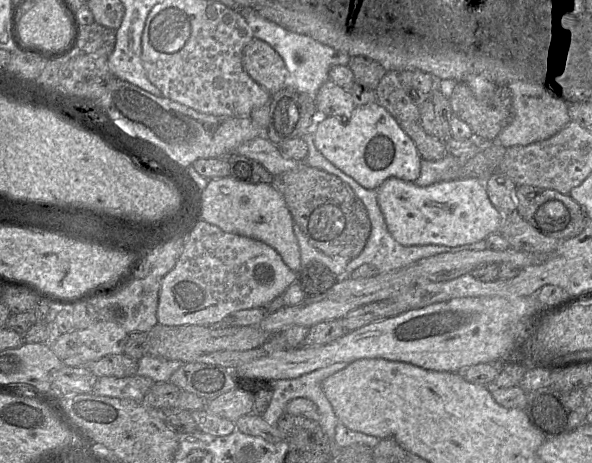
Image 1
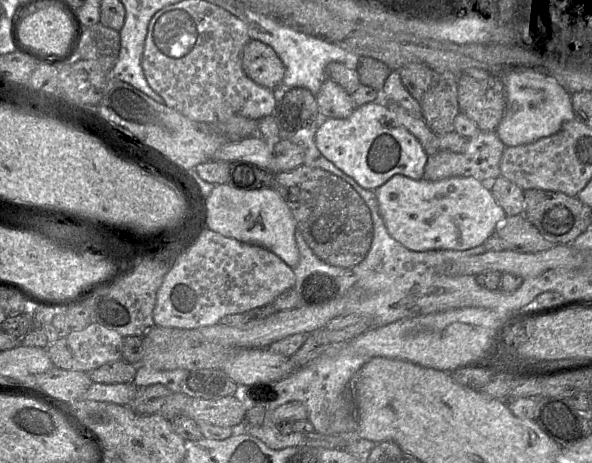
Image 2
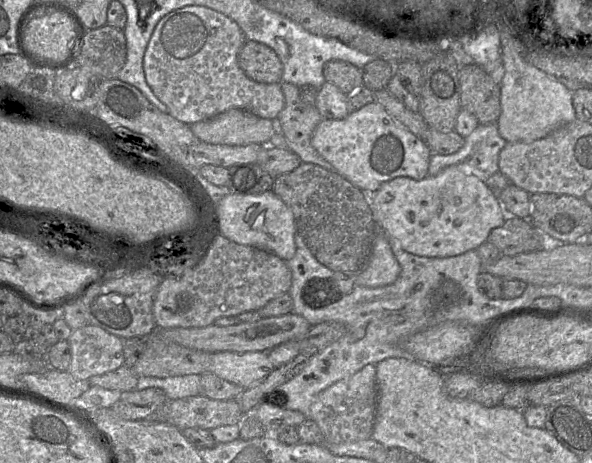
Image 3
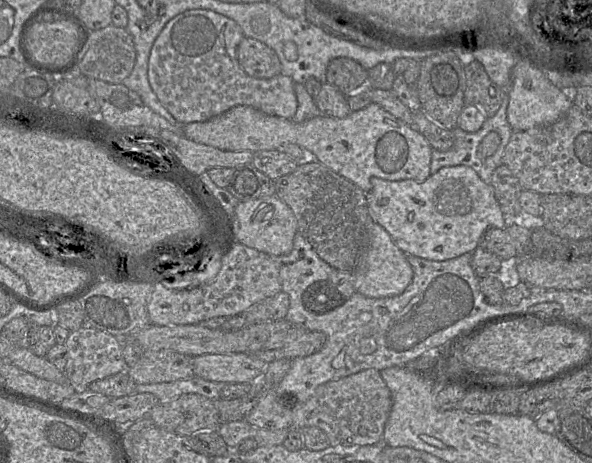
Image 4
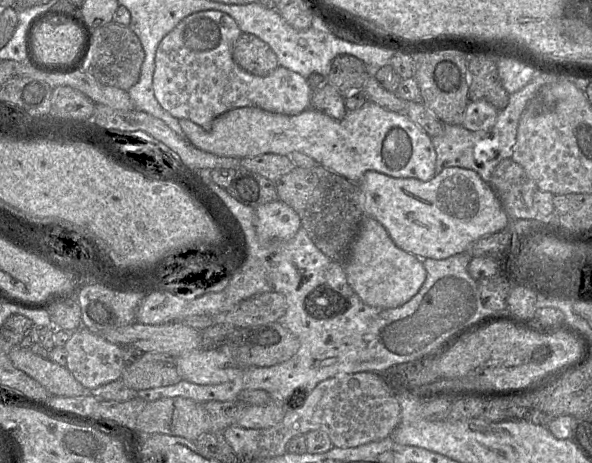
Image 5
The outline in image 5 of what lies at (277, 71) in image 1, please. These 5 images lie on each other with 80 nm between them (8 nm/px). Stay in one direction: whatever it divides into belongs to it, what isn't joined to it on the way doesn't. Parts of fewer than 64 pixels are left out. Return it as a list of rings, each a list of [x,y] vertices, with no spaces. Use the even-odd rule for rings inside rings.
[[[242,33],[234,43],[233,59],[242,70],[255,76],[266,76],[279,67],[271,47],[249,33]]]

